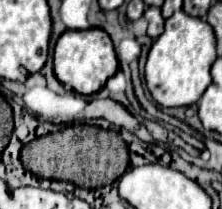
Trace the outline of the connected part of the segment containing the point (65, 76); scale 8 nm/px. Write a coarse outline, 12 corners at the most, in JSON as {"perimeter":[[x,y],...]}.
{"perimeter":[[65,30],[53,54],[61,84],[95,94],[117,72],[109,34]]}

